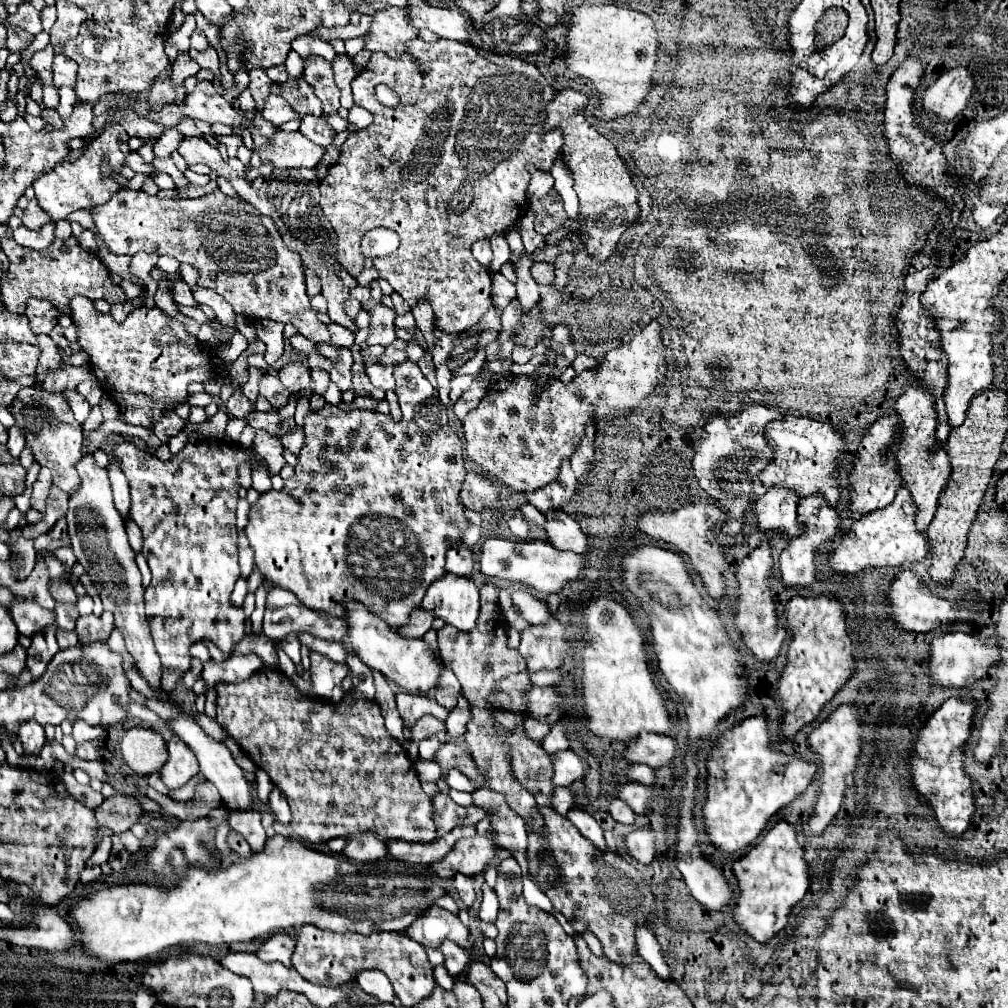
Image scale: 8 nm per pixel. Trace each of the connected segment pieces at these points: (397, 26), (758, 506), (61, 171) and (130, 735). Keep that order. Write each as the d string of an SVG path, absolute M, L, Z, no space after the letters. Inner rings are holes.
M389 7L375 13L365 49L383 51L393 59L401 59L407 43L417 37L419 29L411 23L409 11L401 7Z
M771 487L763 497L755 503L755 515L761 531L779 529L791 537L803 535L805 527L799 523L799 507L801 497L787 487Z
M117 123L107 125L103 129L103 133L99 137L95 137L87 147L85 153L81 157L77 157L75 161L65 161L59 163L51 173L41 175L39 179L33 181L33 189L35 189L35 197L39 201L39 205L43 207L45 213L51 215L51 221L59 221L61 217L67 217L69 213L77 211L77 209L87 209L93 205L103 205L111 199L111 195L115 191L121 189L121 185L117 185L113 181L113 175L119 173L125 165L127 155L131 153L129 145L129 135L125 133L125 129ZM107 161L109 165L109 173L105 175L101 171L101 165Z
M133 727L121 741L121 753L137 775L157 773L167 761L167 747L159 733L147 727Z

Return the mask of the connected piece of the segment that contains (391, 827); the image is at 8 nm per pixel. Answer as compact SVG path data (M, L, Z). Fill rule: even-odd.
M261 669L241 683L219 683L215 721L231 735L237 745L249 753L253 763L267 771L271 781L285 793L291 807L291 829L309 843L327 843L335 837L349 837L361 831L375 831L383 839L405 839L431 843L439 837L433 821L431 797L421 789L413 761L401 743L385 729L381 709L375 701L363 697L357 709L345 709L345 693L341 703L323 703L301 695L291 679L282 673Z

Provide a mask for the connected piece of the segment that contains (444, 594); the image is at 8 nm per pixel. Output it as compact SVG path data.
M447 573L445 577L441 577L429 585L421 605L425 609L433 609L437 617L445 619L449 625L457 627L459 631L471 631L479 617L479 591L471 577L459 577L459 575Z

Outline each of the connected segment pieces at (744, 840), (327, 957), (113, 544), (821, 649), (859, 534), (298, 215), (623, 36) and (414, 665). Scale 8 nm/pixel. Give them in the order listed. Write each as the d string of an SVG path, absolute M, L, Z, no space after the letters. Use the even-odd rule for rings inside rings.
M755 715L741 721L727 731L715 745L711 759L707 761L707 801L703 805L705 827L709 831L709 843L715 847L737 853L755 843L767 821L801 795L815 779L817 765L797 755L773 751L769 747L767 717ZM723 757L723 771L721 771Z
M303 925L297 929L295 941L297 945L291 957L292 966L301 969L300 975L313 985L337 987L355 979L363 969L379 969L389 977L403 1007L413 1007L421 999L429 997L437 985L425 947L409 939L405 933L379 931L365 937L351 931L331 933L313 925Z
M85 455L77 463L77 473L81 477L79 489L69 497L69 509L67 509L67 525L69 525L69 539L73 553L77 561L83 565L83 569L89 571L91 581L95 583L95 589L99 591L99 597L103 601L105 611L111 611L115 615L115 625L123 633L127 651L135 659L137 671L149 681L153 689L159 687L161 679L161 661L155 653L155 645L149 633L149 623L143 609L143 583L141 573L135 563L135 551L131 549L125 533L125 523L115 509L111 485L107 479L107 471L97 467L93 461L93 455Z
M825 593L815 597L793 597L785 605L787 625L793 631L793 641L787 653L787 665L781 675L777 699L783 707L783 737L793 737L803 725L811 723L821 707L833 699L833 695L855 673L857 661L853 653L853 637L847 629L845 603Z
M903 485L897 491L893 503L883 509L871 511L857 519L845 537L831 549L829 565L843 575L855 575L867 567L885 567L885 565L907 565L913 561L921 561L929 553L929 539L925 533L915 527L917 509L909 495L909 489Z
M183 137L179 143L179 155L189 163L205 163L209 165L219 177L225 177L235 191L249 203L253 203L255 209L261 211L261 215L267 215L269 219L273 219L275 227L281 231L283 235L283 243L291 249L297 251L301 255L301 261L307 269L313 269L319 279L321 279L321 287L323 287L323 295L329 303L329 317L333 323L339 323L347 329L351 329L353 333L357 331L355 321L345 313L343 303L347 299L351 299L351 289L357 285L357 281L345 271L345 267L341 267L341 263L337 261L337 233L333 231L331 223L325 219L321 207L319 207L319 187L317 181L305 181L297 169L277 169L269 179L265 179L261 189L253 189L247 181L245 181L245 167L238 158L231 158L228 161L221 159L217 147L211 147L203 137Z
M581 5L571 11L567 33L567 63L579 77L587 77L601 91L601 105L593 115L610 121L633 113L653 89L653 71L659 61L659 33L649 15L615 5Z
M361 601L345 603L349 611L349 639L345 639L345 647L353 649L367 667L381 671L389 681L397 683L407 693L427 693L437 687L443 669L447 667L439 653L435 653L425 639L409 639L399 635L389 623L385 623L379 615L367 611Z

